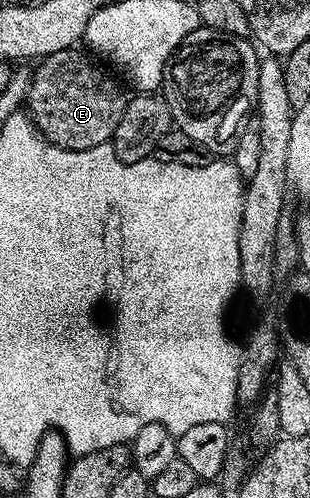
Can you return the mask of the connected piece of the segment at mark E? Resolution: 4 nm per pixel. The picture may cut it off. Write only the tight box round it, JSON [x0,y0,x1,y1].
[25,49,128,151]

